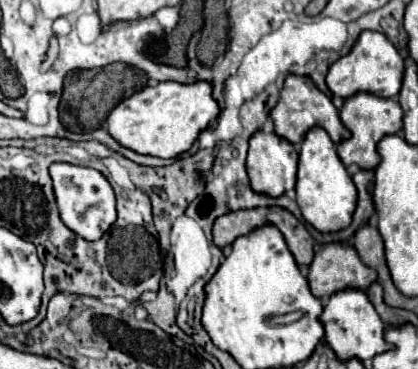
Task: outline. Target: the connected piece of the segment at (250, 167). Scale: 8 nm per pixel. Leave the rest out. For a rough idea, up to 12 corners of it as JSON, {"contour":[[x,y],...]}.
{"contour":[[275,133],[249,141],[247,173],[255,193],[295,189],[297,151]]}

